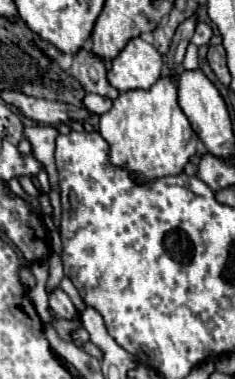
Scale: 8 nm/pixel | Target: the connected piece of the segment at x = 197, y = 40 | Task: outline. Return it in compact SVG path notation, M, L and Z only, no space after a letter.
M199 21L191 43L195 43L197 47L201 47L201 45L209 45L209 39L211 39L211 27L209 27L207 23L201 23L201 21Z

